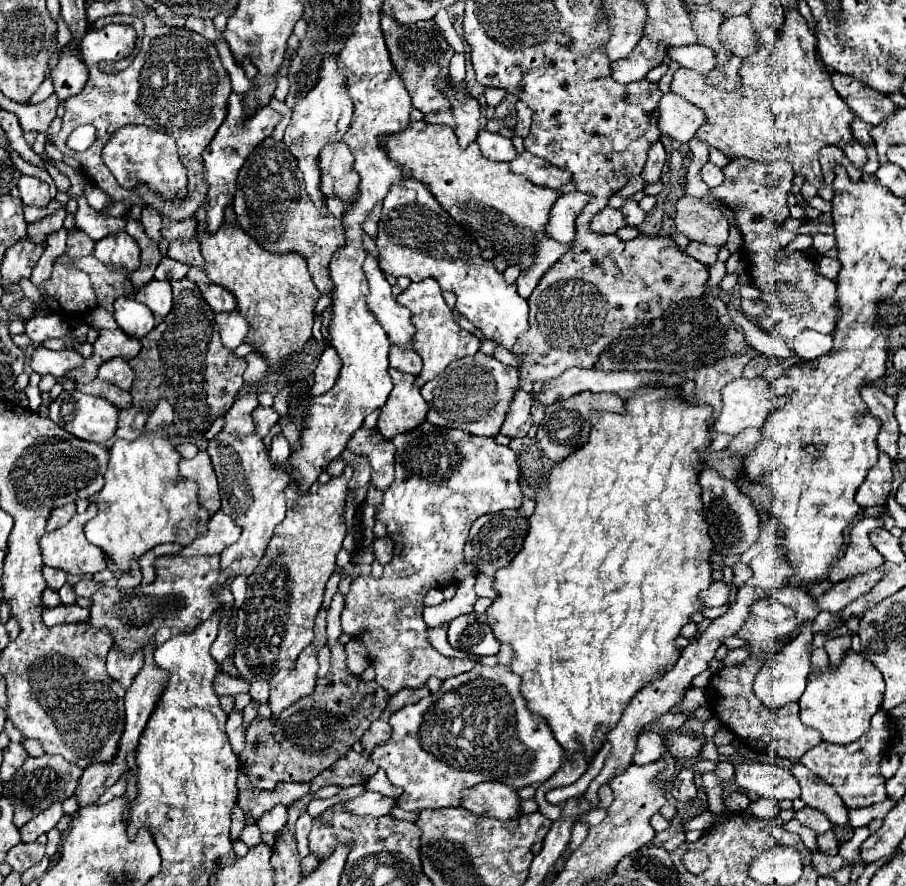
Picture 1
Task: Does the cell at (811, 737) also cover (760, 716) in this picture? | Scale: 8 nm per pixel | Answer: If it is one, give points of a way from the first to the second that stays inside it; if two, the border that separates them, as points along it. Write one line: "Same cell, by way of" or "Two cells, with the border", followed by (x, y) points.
Same cell, by way of (777, 729)

